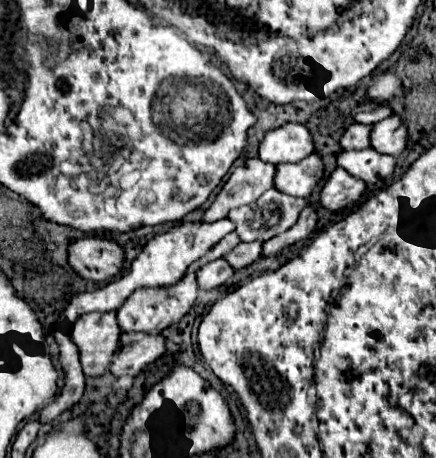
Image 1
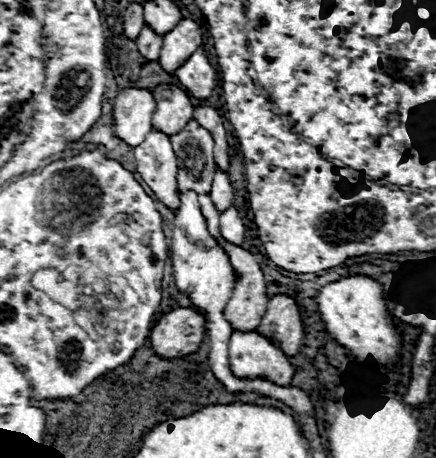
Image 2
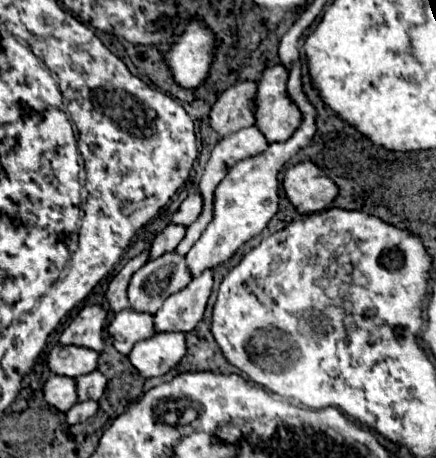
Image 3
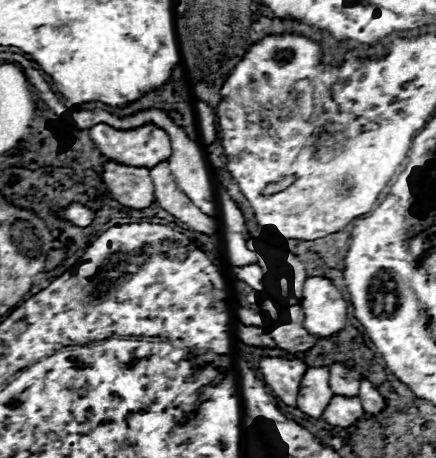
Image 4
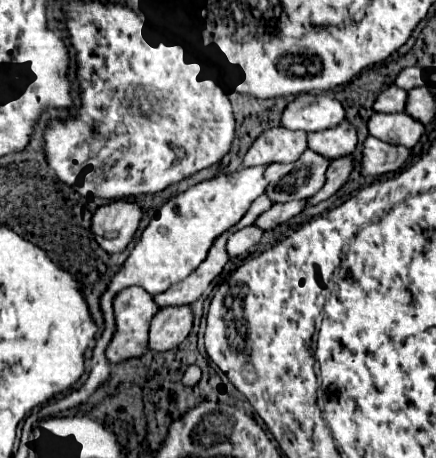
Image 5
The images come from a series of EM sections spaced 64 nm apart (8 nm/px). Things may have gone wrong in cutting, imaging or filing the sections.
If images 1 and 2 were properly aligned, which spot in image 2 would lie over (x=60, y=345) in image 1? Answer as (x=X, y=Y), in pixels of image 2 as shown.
(x=248, y=402)

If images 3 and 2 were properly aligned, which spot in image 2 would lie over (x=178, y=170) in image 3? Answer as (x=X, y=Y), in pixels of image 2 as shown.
(x=268, y=234)

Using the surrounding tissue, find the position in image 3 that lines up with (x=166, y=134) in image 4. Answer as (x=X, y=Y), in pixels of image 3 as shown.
(x=283, y=138)

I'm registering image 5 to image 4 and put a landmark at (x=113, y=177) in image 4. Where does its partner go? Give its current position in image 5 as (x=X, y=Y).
(x=155, y=344)

